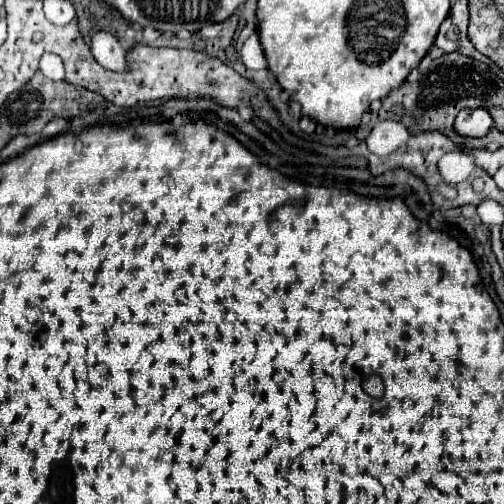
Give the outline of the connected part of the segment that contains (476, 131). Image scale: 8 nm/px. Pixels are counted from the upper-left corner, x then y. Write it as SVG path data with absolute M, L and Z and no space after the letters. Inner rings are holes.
M462 109L454 121L454 129L464 137L482 137L490 127L492 117L486 109Z

